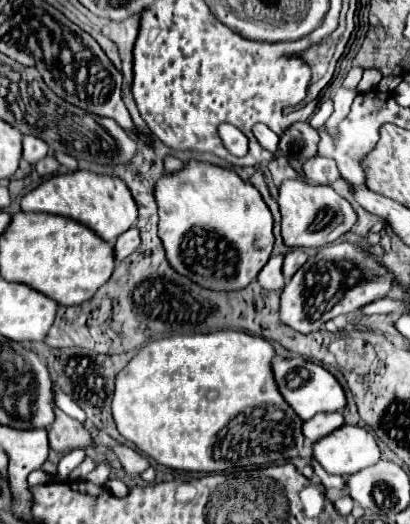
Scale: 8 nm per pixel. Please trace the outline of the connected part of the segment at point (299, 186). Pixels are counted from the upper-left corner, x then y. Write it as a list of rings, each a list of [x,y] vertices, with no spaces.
[[[284,180],[280,186],[278,206],[282,214],[282,238],[288,248],[320,248],[350,230],[356,222],[352,206],[330,186],[306,184],[306,180]]]

